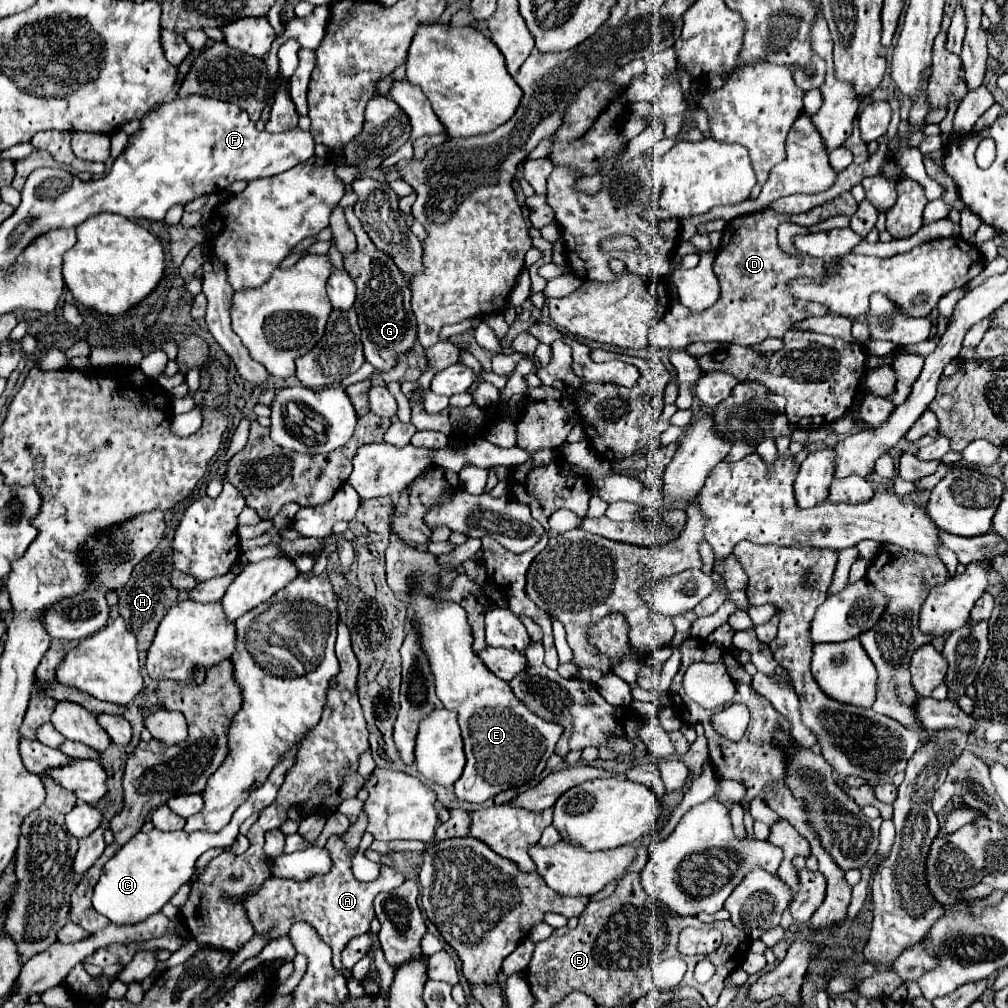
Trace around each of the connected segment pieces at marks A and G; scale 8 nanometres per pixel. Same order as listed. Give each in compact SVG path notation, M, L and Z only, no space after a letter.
M332 835L326 843L326 849L332 859L332 869L324 875L314 875L308 881L294 881L294 879L268 879L256 895L252 895L246 901L248 917L254 921L254 929L260 935L268 935L268 939L276 939L282 935L288 935L290 927L296 921L306 921L314 925L318 937L330 945L332 949L332 967L346 977L346 981L352 979L350 969L346 969L340 961L340 951L346 947L346 943L358 935L364 935L370 931L370 923L374 919L374 907L372 901L380 891L396 889L400 887L406 877L402 871L382 865L378 879L370 883L362 883L352 875L350 855L346 849L346 843L342 841L342 835Z
M346 209L346 219L358 239L358 251L346 257L344 265L358 287L354 309L358 313L358 321L362 329L364 357L378 371L386 371L394 367L396 359L402 357L406 351L410 351L416 341L416 317L412 317L412 309L410 309L410 289L408 283L404 281L402 271L396 267L394 259L376 249L376 245L370 241L368 233L362 229L362 223L358 221L352 209Z

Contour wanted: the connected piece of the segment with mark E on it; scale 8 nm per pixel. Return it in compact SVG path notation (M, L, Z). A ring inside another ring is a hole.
M418 591L410 593L410 601L410 619L416 621L424 633L424 651L428 653L432 673L436 677L436 695L446 709L458 711L458 721L464 737L466 767L462 771L462 777L454 783L456 797L470 803L484 803L500 791L526 785L528 781L538 777L544 771L548 757L554 753L554 745L562 735L562 725L548 723L542 717L534 715L524 703L520 703L520 699L512 693L506 681L500 681L498 677L494 677L494 673L488 673L488 669L484 669L484 663L472 651L472 633L466 619L466 611L458 603L434 601L432 597L426 597Z

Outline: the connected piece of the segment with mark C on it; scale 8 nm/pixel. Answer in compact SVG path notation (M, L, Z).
M300 741L296 745L292 745L284 753L284 757L280 757L276 767L270 771L268 781L260 789L256 789L244 805L240 805L236 809L230 825L224 827L222 831L218 831L218 833L206 833L206 831L186 833L184 829L180 829L180 831L166 833L160 829L152 829L150 833L136 833L104 865L102 877L100 877L98 885L94 887L94 897L92 897L94 909L98 913L106 915L116 925L134 925L134 923L140 923L146 917L158 913L174 897L174 893L192 877L194 863L204 851L208 851L212 847L230 847L238 835L238 827L242 825L242 821L248 819L252 813L260 813L262 809L272 805L288 769L296 761L298 747L300 747Z

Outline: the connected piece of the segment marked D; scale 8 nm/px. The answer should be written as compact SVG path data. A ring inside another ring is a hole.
M842 193L838 199L834 199L830 203L818 205L818 207L806 211L806 213L792 215L792 217L778 215L774 211L758 211L758 213L740 215L740 217L728 221L724 231L722 231L720 251L718 251L718 255L714 259L714 275L718 277L718 283L720 283L720 299L712 307L702 311L702 313L692 313L692 311L686 313L686 307L680 301L674 301L672 307L668 309L668 313L662 317L662 321L652 329L652 337L654 337L652 343L656 347L660 347L660 349L670 349L670 351L686 349L690 343L696 343L696 341L734 343L734 345L742 345L742 347L748 347L748 349L756 349L768 337L782 339L784 332L787 332L796 321L802 321L802 319L808 319L808 317L812 316L826 315L828 309L824 309L824 305L812 305L812 303L796 305L798 301L792 301L792 297L788 297L788 293L784 289L786 279L792 279L792 277L820 277L820 269L824 267L824 261L818 259L818 257L812 257L812 255L804 255L804 253L798 253L798 255L784 253L778 247L778 241L776 241L776 227L780 223L784 223L784 221L792 221L796 225L810 227L810 225L816 225L816 223L820 223L820 221L824 221L824 219L828 219L832 215L848 215L848 217L852 217L856 213L856 209L858 209L858 203L854 201L854 197L850 193ZM768 283L774 283L774 285L778 285L778 289L784 289L784 291L770 291Z

